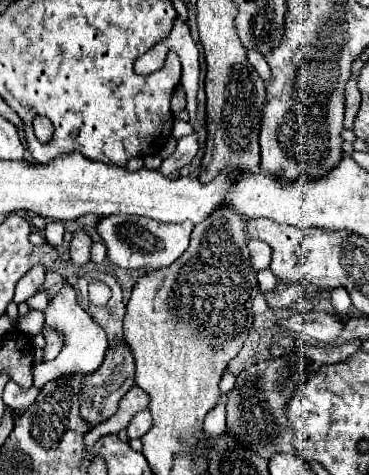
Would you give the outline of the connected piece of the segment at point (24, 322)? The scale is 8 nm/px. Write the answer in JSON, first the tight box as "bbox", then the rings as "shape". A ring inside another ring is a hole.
{"bbox":[16,309,44,336],"shape":[[[31,309],[26,316],[18,317],[16,325],[21,332],[35,336],[41,333],[44,320],[43,312]]]}

